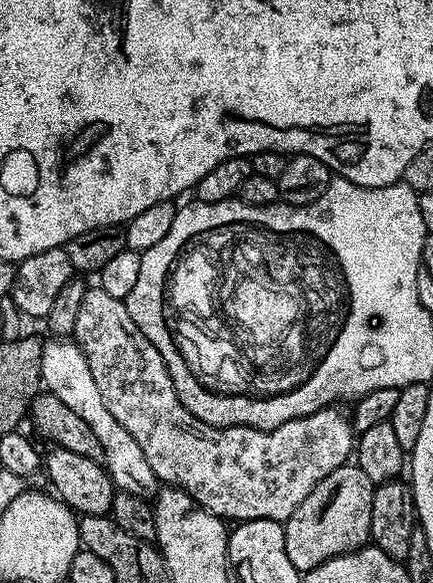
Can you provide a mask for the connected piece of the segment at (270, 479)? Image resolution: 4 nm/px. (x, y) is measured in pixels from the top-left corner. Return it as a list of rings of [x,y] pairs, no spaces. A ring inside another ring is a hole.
[[[89,287],[86,291],[86,295],[82,299],[82,307],[78,311],[78,323],[76,324],[74,340],[86,355],[86,361],[90,363],[90,375],[94,375],[94,383],[98,383],[98,392],[102,395],[102,403],[106,403],[106,407],[110,407],[110,415],[114,415],[114,419],[118,419],[118,423],[122,423],[122,427],[126,427],[126,431],[130,431],[130,435],[134,435],[134,443],[138,443],[138,447],[142,447],[142,455],[146,455],[146,463],[150,463],[156,478],[167,486],[183,489],[185,493],[190,494],[196,500],[200,508],[209,509],[215,517],[227,519],[229,522],[232,520],[232,523],[257,521],[258,519],[270,519],[271,521],[283,523],[288,520],[290,515],[294,515],[298,503],[302,503],[302,499],[306,499],[306,495],[310,495],[310,491],[314,491],[314,487],[318,483],[322,483],[322,479],[326,479],[326,475],[330,475],[330,471],[334,471],[338,466],[345,464],[353,456],[353,422],[348,417],[344,418],[336,410],[336,407],[319,409],[310,415],[287,421],[273,429],[251,429],[248,425],[217,427],[207,425],[202,419],[198,419],[181,403],[180,396],[170,379],[170,371],[166,367],[162,355],[154,347],[154,343],[150,343],[150,339],[146,339],[142,335],[142,331],[136,326],[134,319],[130,319],[127,304],[123,300],[108,295],[102,288]]]

